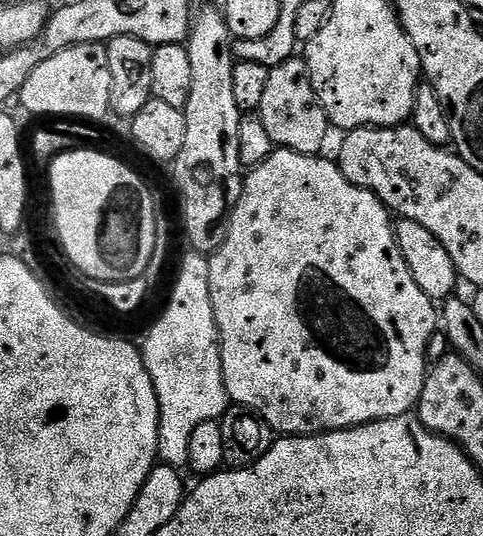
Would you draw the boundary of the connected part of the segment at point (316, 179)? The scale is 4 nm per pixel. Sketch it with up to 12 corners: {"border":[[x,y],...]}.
{"border":[[325,156],[244,174],[208,258],[229,399],[411,415],[438,330]]}

